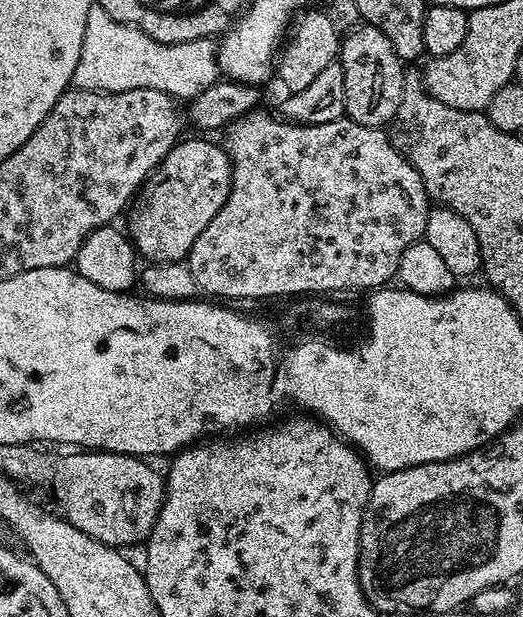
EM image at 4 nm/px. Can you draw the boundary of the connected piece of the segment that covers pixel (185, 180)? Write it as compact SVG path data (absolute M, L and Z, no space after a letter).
M180 138L173 149L155 166L155 170L147 176L143 186L139 188L126 212L126 234L129 236L136 252L143 255L148 264L178 263L186 260L193 249L193 241L201 237L201 232L219 210L225 205L231 188L231 159L226 150L207 139Z

